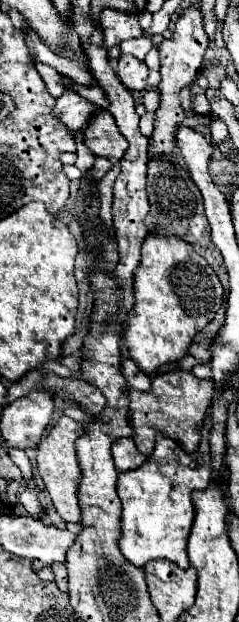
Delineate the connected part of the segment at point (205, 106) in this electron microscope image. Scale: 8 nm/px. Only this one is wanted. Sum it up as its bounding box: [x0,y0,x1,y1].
[192,92,210,114]

